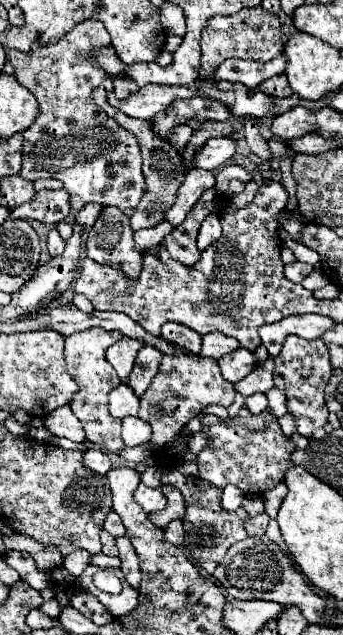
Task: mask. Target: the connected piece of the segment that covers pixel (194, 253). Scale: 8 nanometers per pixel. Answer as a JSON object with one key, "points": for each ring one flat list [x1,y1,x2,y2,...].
{"points":[[217,194,211,204,197,202,189,210,185,222,163,238,163,246,169,250,171,258,177,260,177,262,181,262,183,266,193,266,199,260,199,254,201,254,197,250,197,234,199,234,201,222,209,214,219,214,219,212,223,214,227,204,231,204,229,194]]}

